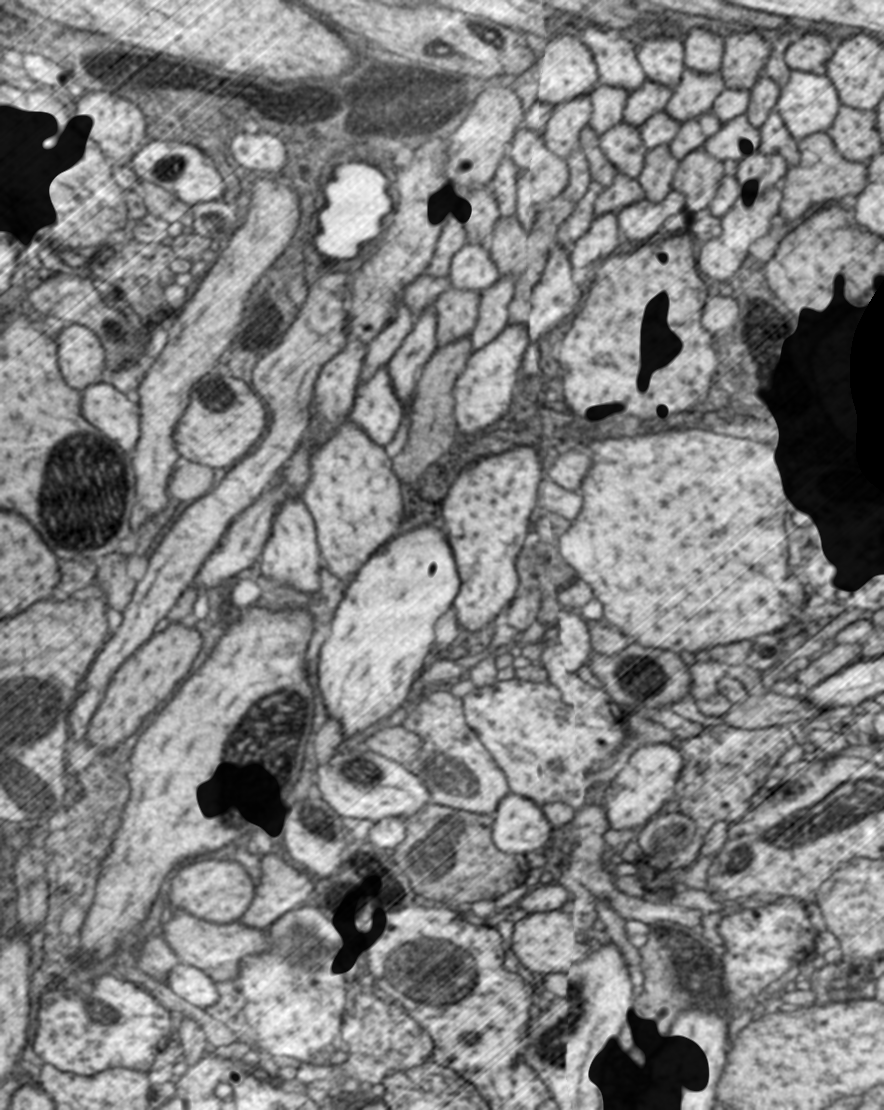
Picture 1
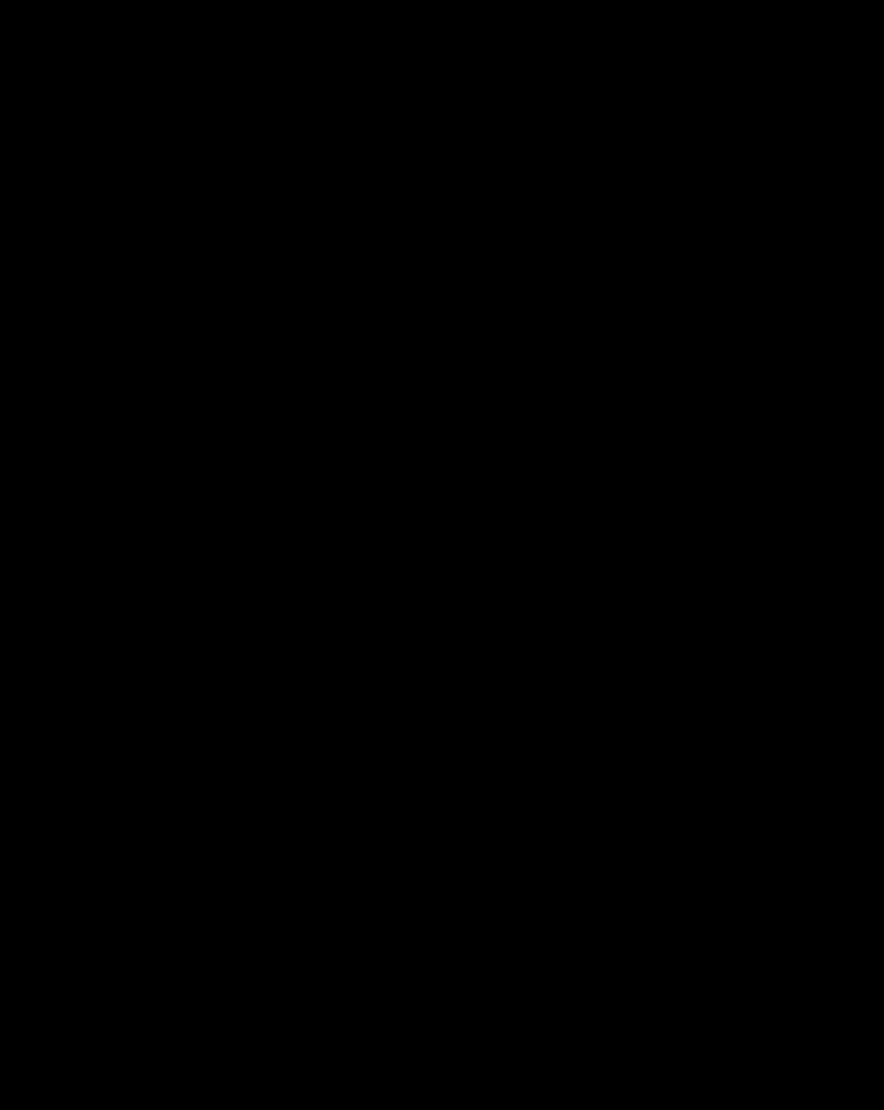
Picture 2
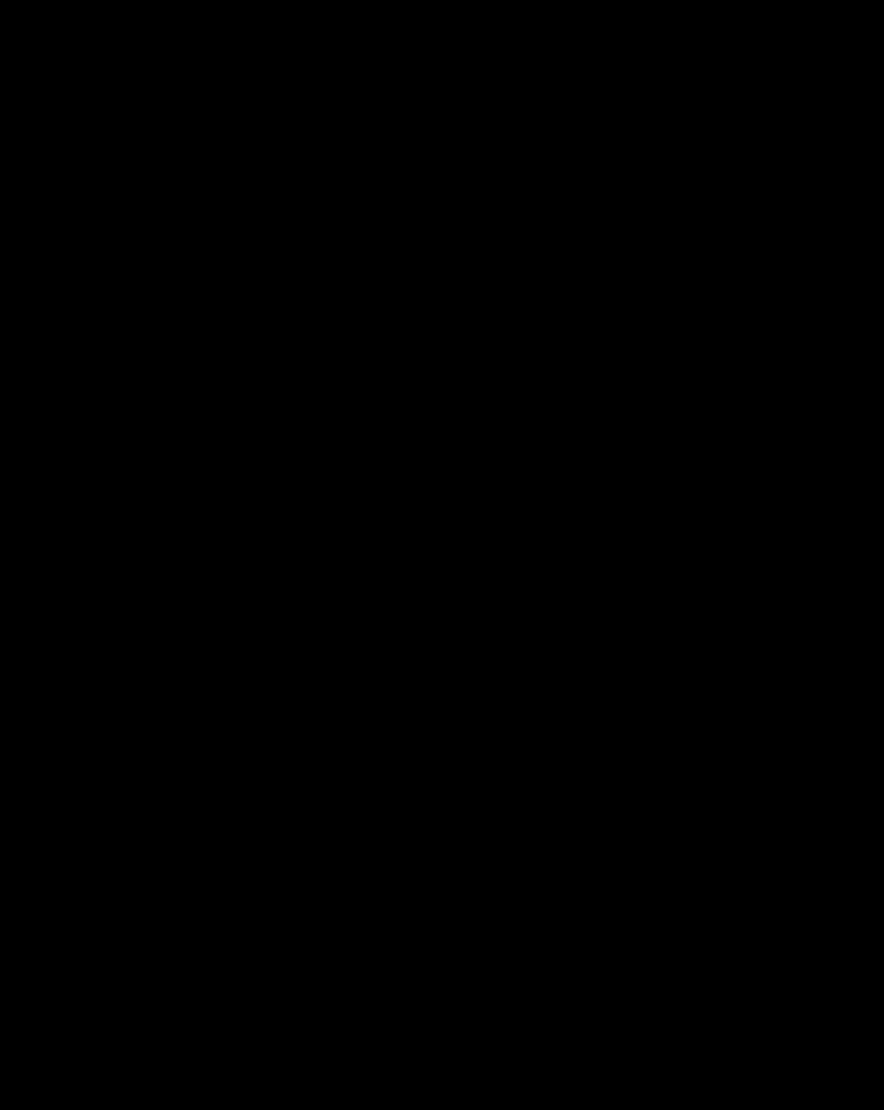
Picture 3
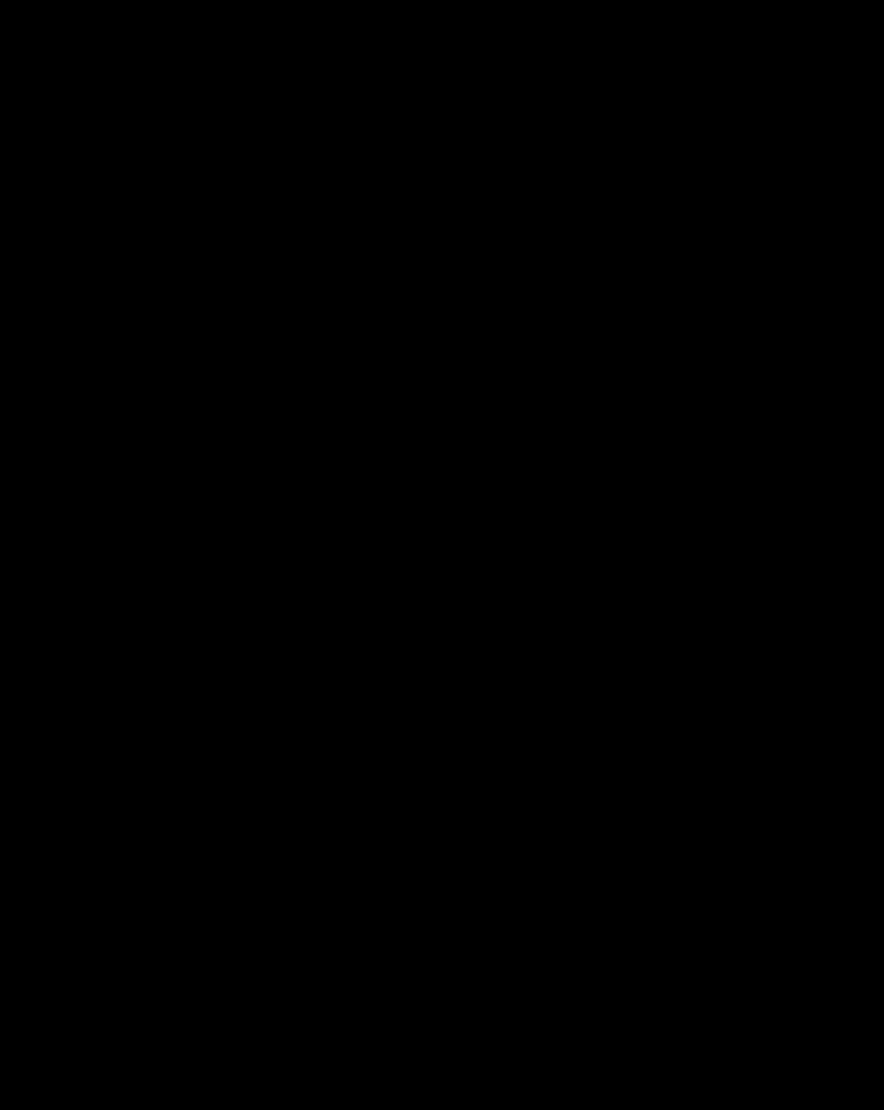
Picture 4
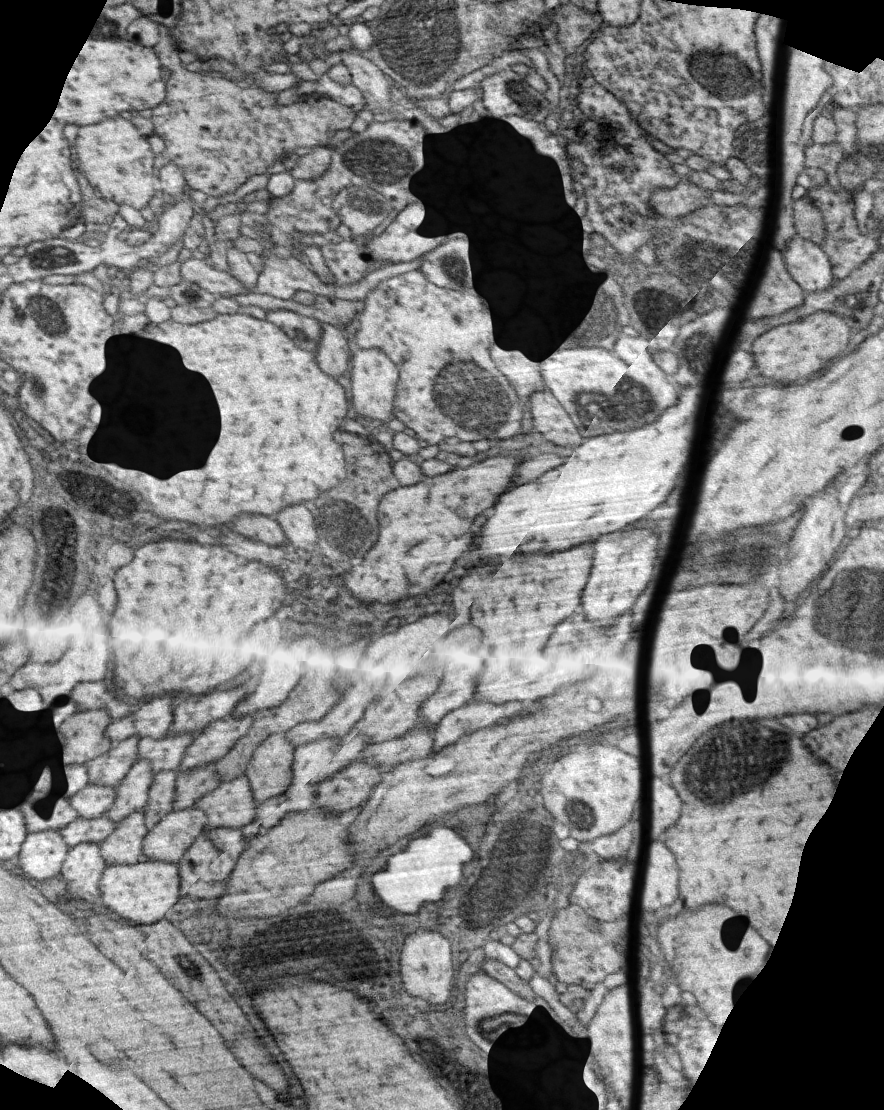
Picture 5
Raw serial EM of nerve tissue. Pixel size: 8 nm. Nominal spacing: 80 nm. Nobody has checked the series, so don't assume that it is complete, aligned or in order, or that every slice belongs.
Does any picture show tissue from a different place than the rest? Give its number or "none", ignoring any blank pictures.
none

